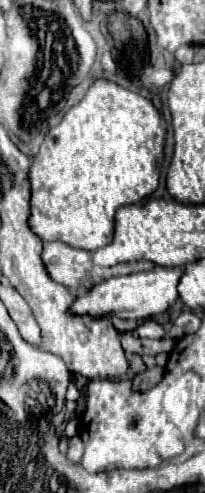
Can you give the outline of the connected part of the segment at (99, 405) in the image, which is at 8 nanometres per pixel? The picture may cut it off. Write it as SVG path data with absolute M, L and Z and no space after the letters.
M90 381L88 385L88 421L80 437L84 441L84 455L80 465L88 473L112 469L146 469L156 467L164 459L178 457L184 449L180 433L168 431L166 415L162 413L160 399L150 391L134 393L130 381Z

